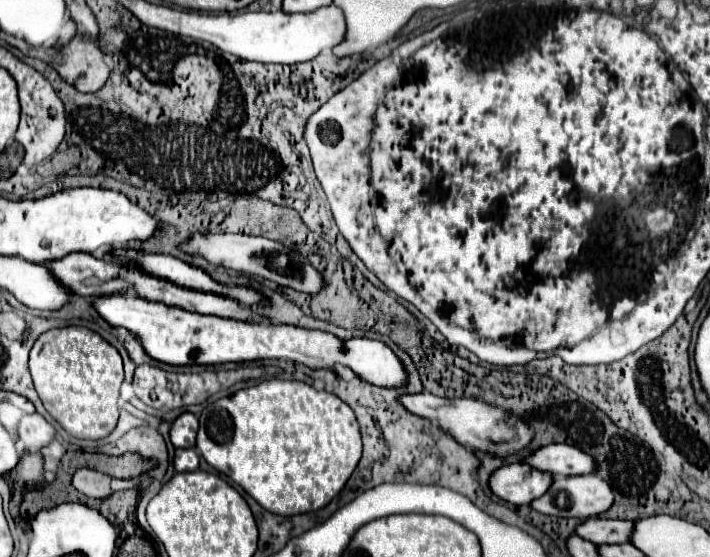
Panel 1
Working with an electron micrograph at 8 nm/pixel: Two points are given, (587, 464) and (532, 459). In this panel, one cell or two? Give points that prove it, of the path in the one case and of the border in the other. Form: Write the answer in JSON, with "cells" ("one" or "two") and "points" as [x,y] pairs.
{"cells":"one","points":[[547,452]]}

